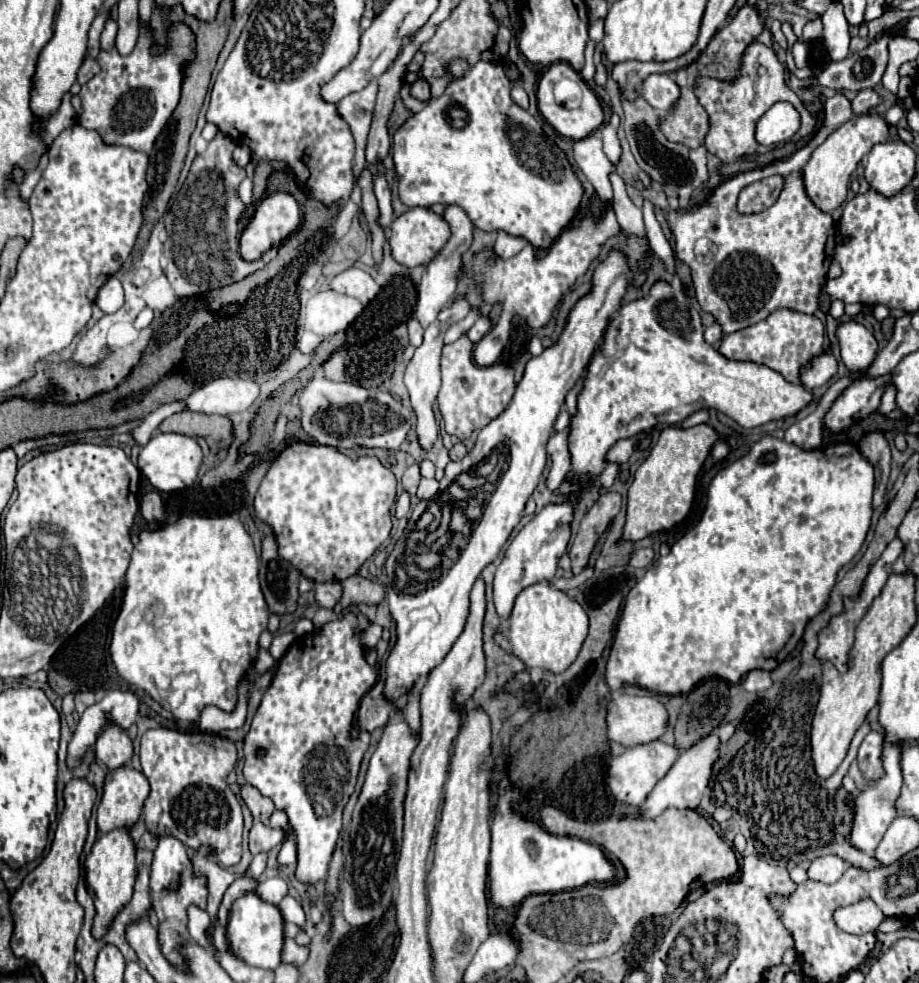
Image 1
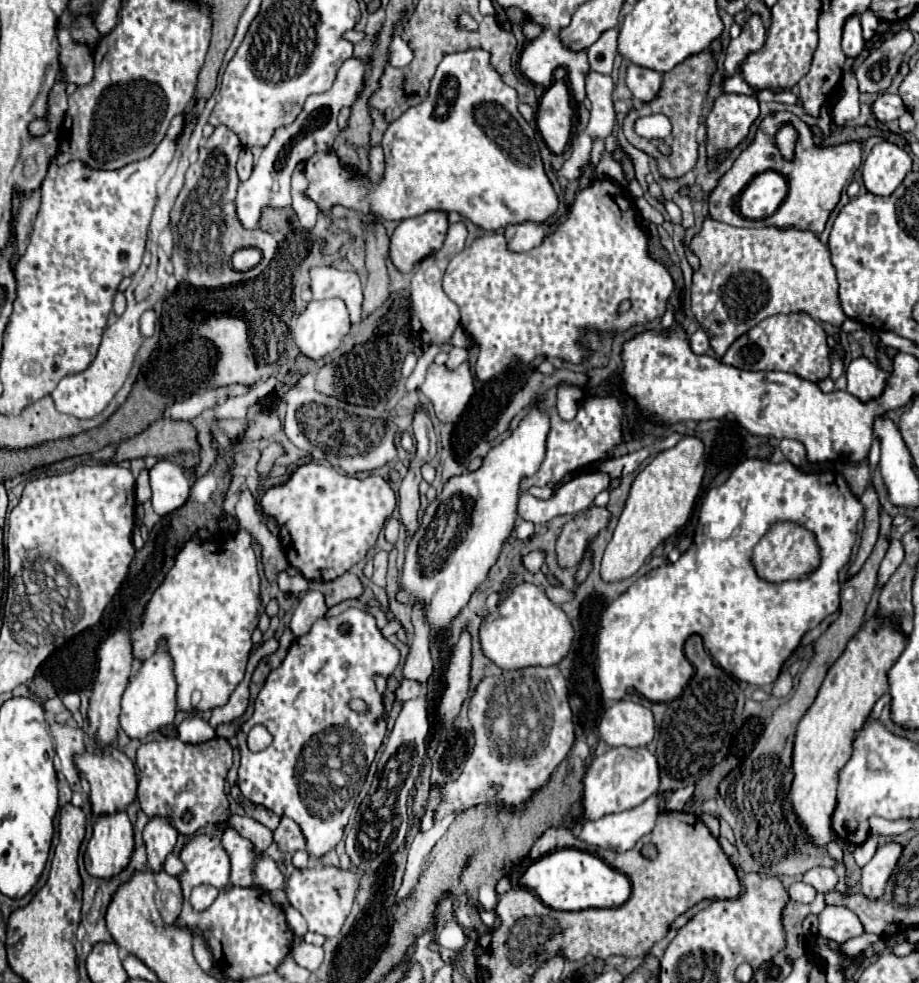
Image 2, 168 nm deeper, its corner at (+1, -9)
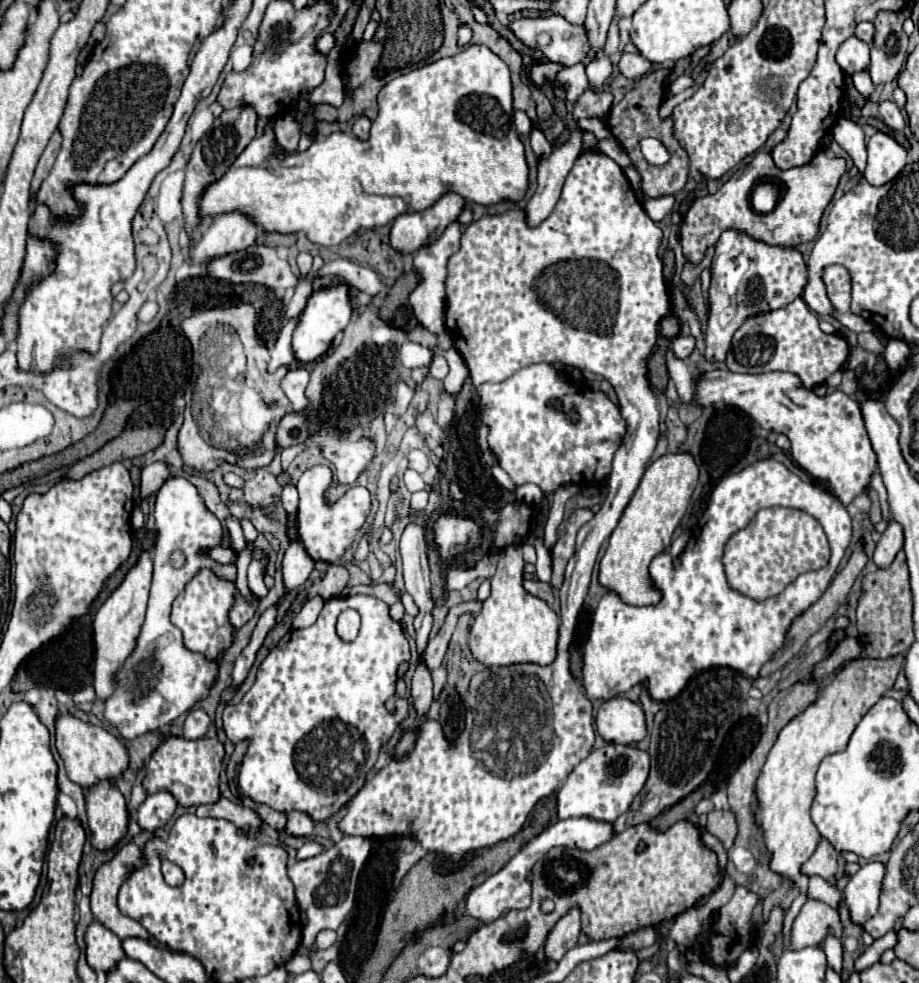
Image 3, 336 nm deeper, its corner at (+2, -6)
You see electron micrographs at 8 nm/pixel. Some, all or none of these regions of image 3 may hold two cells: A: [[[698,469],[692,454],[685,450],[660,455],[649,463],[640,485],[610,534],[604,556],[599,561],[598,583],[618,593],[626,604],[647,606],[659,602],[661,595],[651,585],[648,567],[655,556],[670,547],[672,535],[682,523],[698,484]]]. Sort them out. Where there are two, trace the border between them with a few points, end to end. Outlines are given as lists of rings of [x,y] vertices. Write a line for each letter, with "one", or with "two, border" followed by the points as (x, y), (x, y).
A: one

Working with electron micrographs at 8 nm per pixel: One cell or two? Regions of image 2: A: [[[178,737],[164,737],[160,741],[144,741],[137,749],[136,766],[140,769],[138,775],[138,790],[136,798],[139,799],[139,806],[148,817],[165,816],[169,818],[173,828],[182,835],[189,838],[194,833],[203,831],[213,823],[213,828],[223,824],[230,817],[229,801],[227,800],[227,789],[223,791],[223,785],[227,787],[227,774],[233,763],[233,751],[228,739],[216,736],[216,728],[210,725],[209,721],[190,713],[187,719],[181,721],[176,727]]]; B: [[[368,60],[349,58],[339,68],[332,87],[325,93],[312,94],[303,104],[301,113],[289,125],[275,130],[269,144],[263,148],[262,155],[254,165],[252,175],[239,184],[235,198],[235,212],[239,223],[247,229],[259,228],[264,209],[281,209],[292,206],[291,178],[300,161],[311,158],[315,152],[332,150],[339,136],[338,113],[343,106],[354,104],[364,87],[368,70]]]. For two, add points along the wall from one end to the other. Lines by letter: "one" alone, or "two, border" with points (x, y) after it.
A: two, border (216, 736), (196, 744), (184, 742), (177, 738)
B: one

